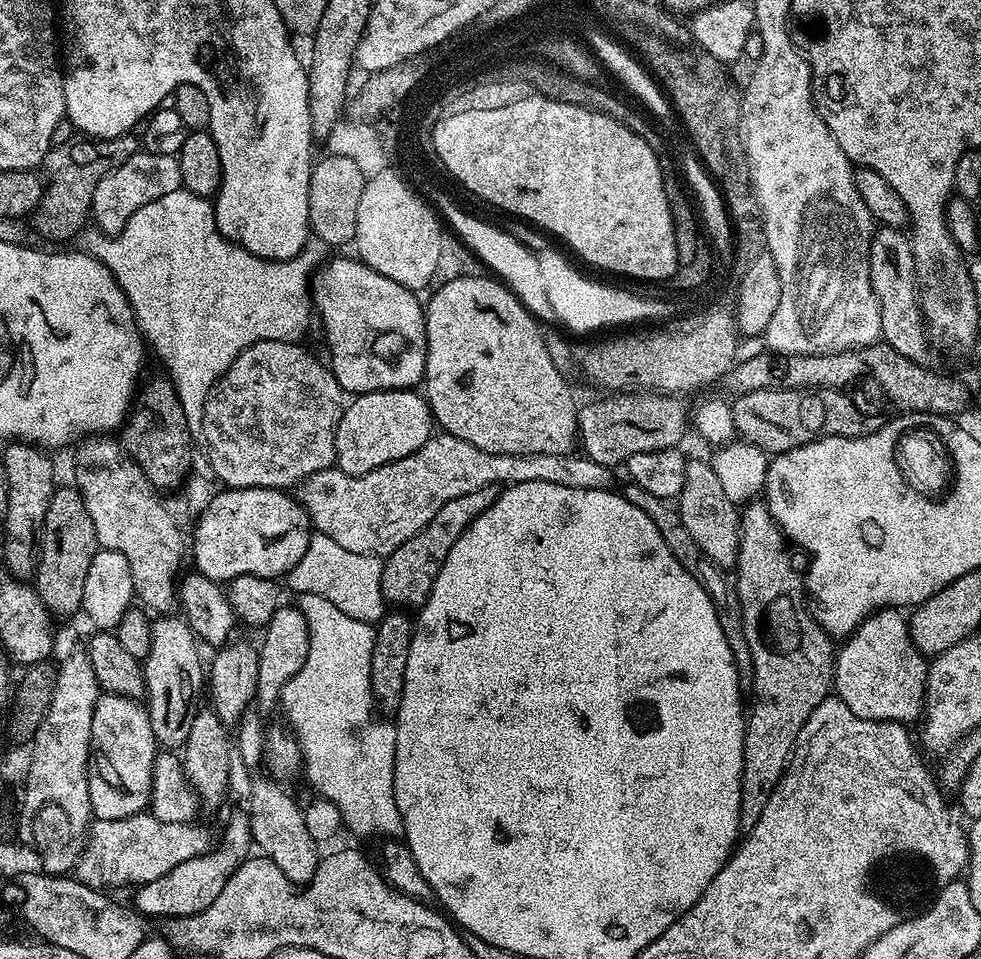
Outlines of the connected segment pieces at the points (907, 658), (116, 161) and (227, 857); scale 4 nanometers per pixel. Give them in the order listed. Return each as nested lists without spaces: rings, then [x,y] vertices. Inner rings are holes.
[[[882,608],[872,613],[856,627],[856,631],[839,645],[834,656],[834,692],[846,702],[854,714],[867,720],[896,720],[907,725],[908,720],[919,721],[924,711],[924,694],[928,691],[929,661],[916,649],[908,633],[908,622],[903,611]]]
[[[125,134],[110,140],[76,138],[72,142],[55,143],[44,156],[42,172],[44,193],[32,214],[35,230],[48,240],[66,240],[85,227],[89,219],[94,186],[109,169],[120,165],[140,150],[139,139]]]
[[[240,808],[231,814],[218,847],[215,845],[202,855],[190,856],[178,866],[172,867],[162,878],[139,885],[135,889],[136,894],[132,902],[135,911],[148,918],[193,916],[194,913],[201,913],[221,894],[230,874],[249,857],[253,844],[248,813]]]

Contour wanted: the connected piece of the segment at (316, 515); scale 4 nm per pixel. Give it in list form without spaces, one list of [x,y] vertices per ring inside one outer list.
[[[434,434],[417,452],[399,456],[386,466],[378,466],[378,470],[370,470],[370,474],[351,476],[335,466],[318,470],[318,474],[310,474],[305,480],[300,481],[294,495],[306,510],[316,532],[326,534],[326,538],[334,538],[338,546],[354,550],[354,554],[387,558],[391,552],[398,550],[398,546],[402,546],[402,542],[414,538],[418,530],[427,526],[430,518],[434,518],[434,514],[438,514],[438,510],[442,510],[442,506],[446,506],[450,498],[470,494],[470,490],[478,490],[491,484],[507,486],[518,482],[555,482],[557,486],[574,486],[574,490],[590,490],[608,488],[612,475],[613,469],[575,451],[566,454],[494,454],[478,450],[478,446],[462,442],[462,438]]]

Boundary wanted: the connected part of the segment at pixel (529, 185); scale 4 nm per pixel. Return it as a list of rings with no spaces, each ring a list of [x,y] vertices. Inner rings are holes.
[[[523,101],[513,109],[492,111],[490,114],[470,114],[469,116],[445,115],[438,124],[431,125],[432,144],[435,159],[444,163],[444,168],[465,188],[473,192],[485,205],[504,204],[504,208],[516,208],[516,212],[524,212],[524,216],[532,216],[532,220],[540,220],[540,224],[548,224],[548,228],[556,228],[560,236],[568,236],[580,252],[584,252],[585,265],[593,264],[596,268],[605,268],[608,272],[621,272],[624,276],[637,276],[640,280],[662,280],[668,282],[675,275],[678,267],[676,258],[676,239],[674,238],[673,205],[668,202],[664,189],[664,178],[660,172],[659,159],[651,149],[650,143],[641,134],[634,133],[624,124],[616,120],[615,115],[608,116],[604,110],[593,110],[573,105],[571,108],[553,106],[549,101],[538,103]]]

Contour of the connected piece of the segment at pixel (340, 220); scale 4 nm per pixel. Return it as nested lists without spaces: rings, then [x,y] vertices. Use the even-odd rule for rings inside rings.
[[[325,154],[315,161],[312,170],[312,186],[310,189],[310,211],[308,222],[313,237],[324,244],[351,245],[355,238],[358,202],[362,201],[366,173],[358,163],[350,157]],[[324,243],[324,244],[323,244]]]

